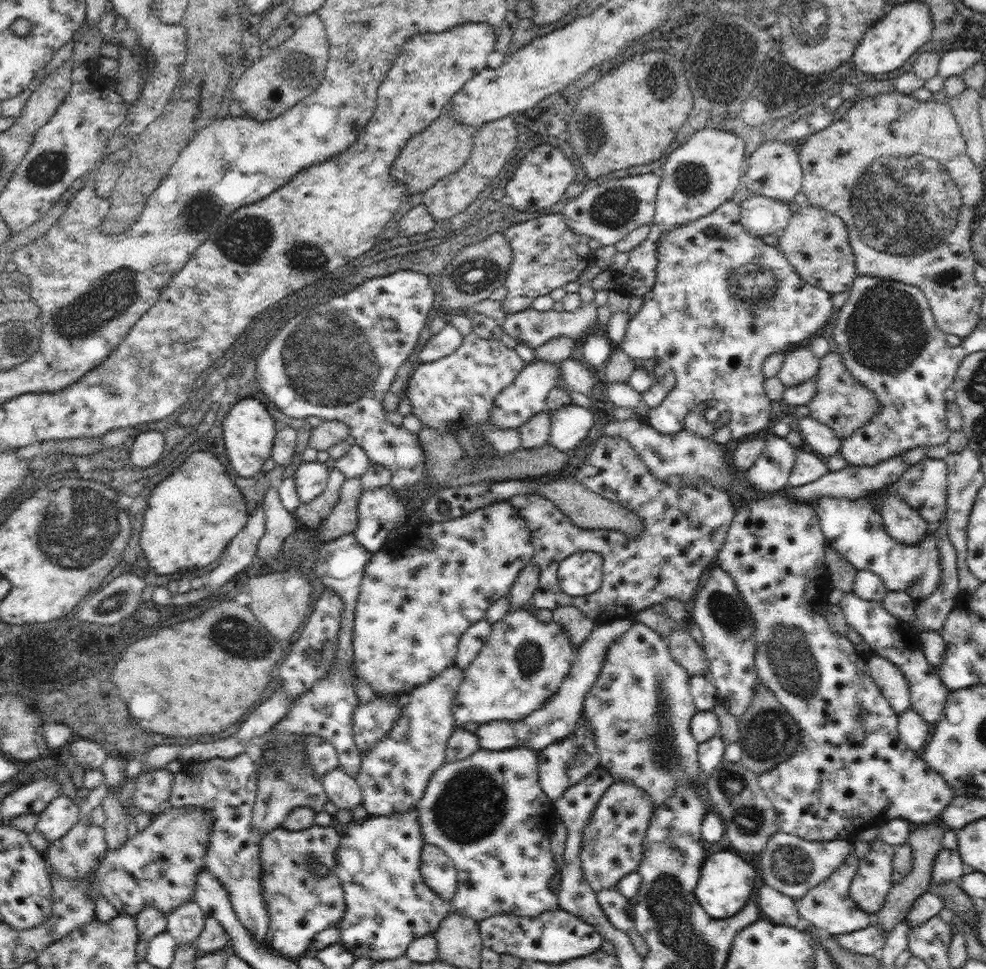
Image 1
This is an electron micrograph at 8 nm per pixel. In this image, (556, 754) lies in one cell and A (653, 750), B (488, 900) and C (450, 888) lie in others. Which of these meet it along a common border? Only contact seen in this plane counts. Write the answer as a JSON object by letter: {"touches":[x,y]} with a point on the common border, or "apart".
{"A":{"touches":[594,736]},"B":{"touches":[538,780]},"C":"apart"}

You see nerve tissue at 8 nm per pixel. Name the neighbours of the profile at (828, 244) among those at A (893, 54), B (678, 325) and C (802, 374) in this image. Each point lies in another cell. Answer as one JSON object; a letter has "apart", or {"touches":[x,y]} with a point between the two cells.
{"A":"apart","B":{"touches":[799,274]},"C":"apart"}

